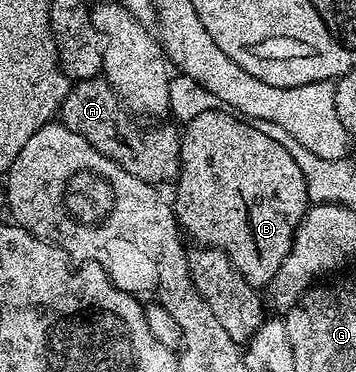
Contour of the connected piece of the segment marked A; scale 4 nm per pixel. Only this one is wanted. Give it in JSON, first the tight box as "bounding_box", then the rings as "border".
{"bounding_box":[59,78,181,186],"border":[[[94,78],[78,80],[70,87],[67,98],[63,98],[61,103],[59,120],[67,126],[67,130],[75,130],[75,134],[87,138],[87,142],[91,142],[99,154],[123,166],[127,174],[135,174],[135,178],[154,186],[161,186],[164,180],[172,181],[181,166],[181,137],[178,129],[165,124],[158,132],[145,132],[141,136],[128,115],[130,113],[108,82],[104,78]]]}

